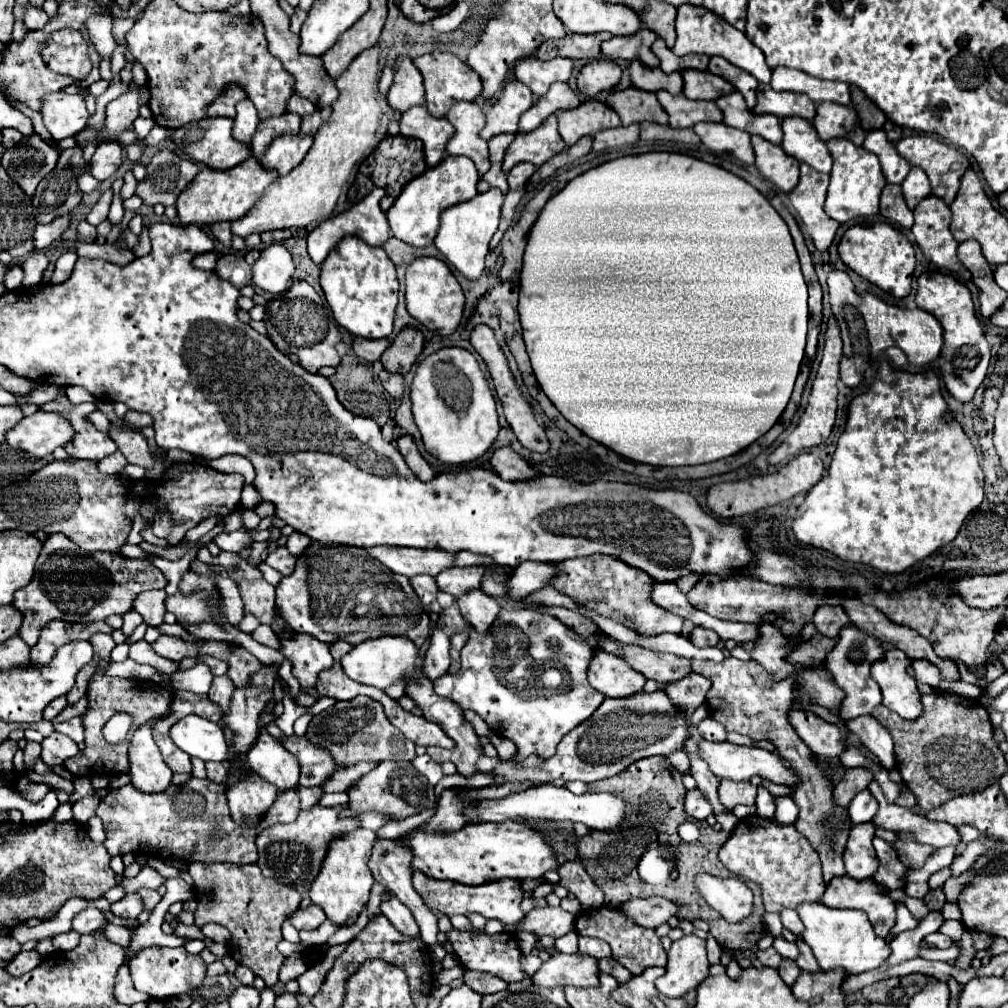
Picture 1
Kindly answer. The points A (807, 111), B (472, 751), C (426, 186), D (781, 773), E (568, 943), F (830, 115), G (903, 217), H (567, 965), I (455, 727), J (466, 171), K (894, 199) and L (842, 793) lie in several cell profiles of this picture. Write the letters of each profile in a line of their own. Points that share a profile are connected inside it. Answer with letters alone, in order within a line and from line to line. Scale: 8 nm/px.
A
B I
C J
D
E
F
G K
H
L

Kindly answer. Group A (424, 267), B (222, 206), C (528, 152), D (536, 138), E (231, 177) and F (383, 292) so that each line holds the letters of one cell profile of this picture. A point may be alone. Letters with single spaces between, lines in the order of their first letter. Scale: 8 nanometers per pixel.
A
B E
C D
F

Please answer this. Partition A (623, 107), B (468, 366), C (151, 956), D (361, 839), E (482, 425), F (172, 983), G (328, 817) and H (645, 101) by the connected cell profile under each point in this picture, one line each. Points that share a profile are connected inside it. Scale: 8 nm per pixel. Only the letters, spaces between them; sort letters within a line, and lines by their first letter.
A H
B E
C F
D
G

